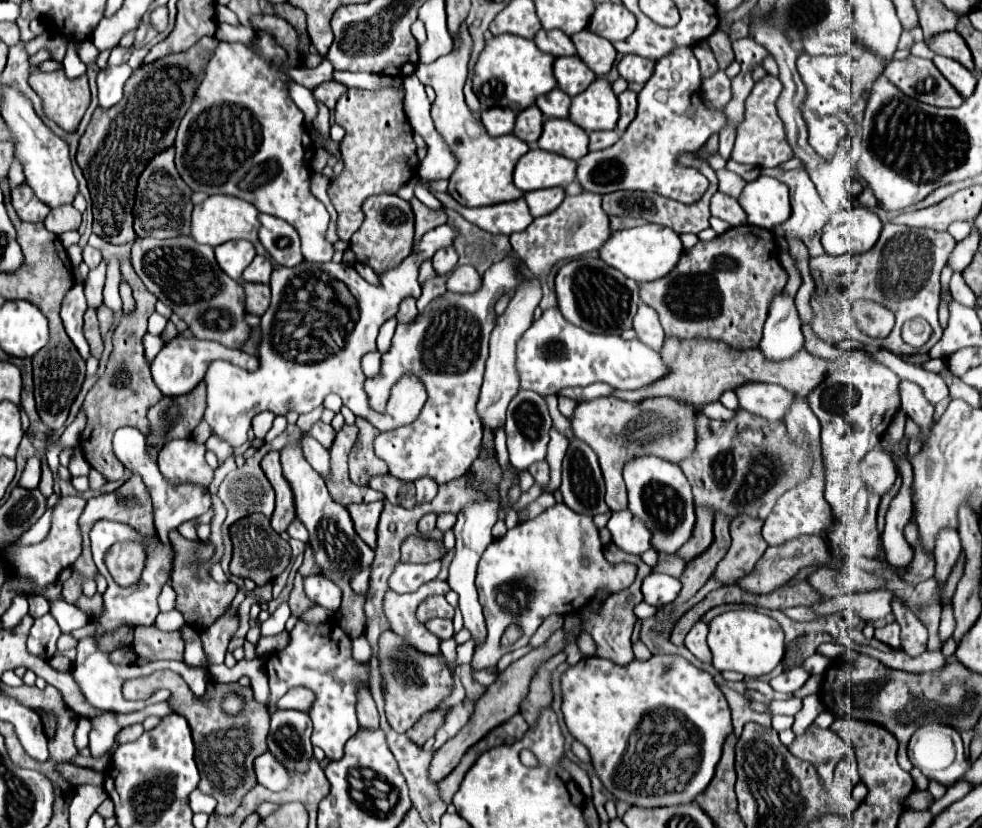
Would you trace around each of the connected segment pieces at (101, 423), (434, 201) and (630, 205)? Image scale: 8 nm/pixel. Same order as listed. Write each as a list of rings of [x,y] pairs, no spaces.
[[[129,261],[121,263],[121,275],[123,279],[131,285],[133,289],[133,299],[135,299],[135,309],[131,313],[125,313],[119,321],[119,325],[113,331],[113,351],[109,355],[105,373],[97,379],[97,383],[91,387],[91,391],[85,397],[83,411],[87,415],[87,427],[81,435],[81,449],[85,453],[85,459],[93,469],[97,469],[107,481],[117,481],[123,477],[125,467],[121,461],[115,457],[111,449],[111,439],[113,433],[119,427],[135,427],[139,429],[145,439],[151,437],[151,427],[147,419],[147,411],[157,405],[163,397],[163,393],[157,389],[151,377],[151,363],[145,357],[145,347],[143,347],[143,335],[147,333],[147,319],[155,311],[157,297],[145,289],[137,273],[133,273],[133,267]]]
[[[418,179],[415,184],[414,195],[430,209],[439,210],[443,208],[441,202],[421,185],[421,179]]]
[[[692,153],[680,155],[679,164],[697,167],[709,179],[709,189],[707,189],[707,193],[697,203],[683,205],[683,203],[677,203],[673,199],[661,197],[661,195],[655,195],[655,193],[645,193],[645,191],[615,191],[615,193],[603,195],[603,211],[609,217],[613,217],[613,215],[615,217],[641,217],[641,219],[647,219],[649,223],[671,227],[677,233],[699,233],[699,231],[707,229],[709,227],[709,217],[711,217],[711,213],[709,213],[709,201],[711,201],[713,193],[717,193],[717,187],[719,187],[717,175],[715,175],[715,171],[705,161],[699,161],[699,157],[695,157],[695,154]]]

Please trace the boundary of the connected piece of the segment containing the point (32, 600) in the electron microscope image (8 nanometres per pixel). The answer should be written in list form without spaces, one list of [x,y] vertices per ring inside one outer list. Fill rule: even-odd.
[[[29,595],[29,615],[31,617],[41,617],[45,613],[49,613],[49,601],[41,595]]]

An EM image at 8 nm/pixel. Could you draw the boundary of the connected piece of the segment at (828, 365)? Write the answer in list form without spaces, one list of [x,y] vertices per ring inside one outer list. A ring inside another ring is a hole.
[[[665,339],[665,345],[661,349],[661,359],[665,361],[665,365],[669,365],[669,373],[661,377],[661,381],[655,381],[653,385],[647,385],[645,389],[635,389],[635,391],[615,389],[613,395],[625,401],[641,401],[647,397],[667,395],[667,397],[685,399],[693,405],[709,405],[719,401],[721,393],[729,389],[735,391],[743,383],[775,383],[793,391],[799,397],[807,397],[823,381],[829,369],[837,369],[837,363],[821,359],[821,357],[813,357],[805,349],[795,353],[791,359],[769,361],[757,349],[735,351],[721,341],[707,341],[707,339],[693,339],[693,341]]]

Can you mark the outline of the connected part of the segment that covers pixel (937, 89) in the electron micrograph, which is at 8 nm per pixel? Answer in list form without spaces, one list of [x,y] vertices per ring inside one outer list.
[[[909,55],[903,61],[891,61],[883,75],[905,95],[935,107],[959,107],[965,101],[929,59]]]

